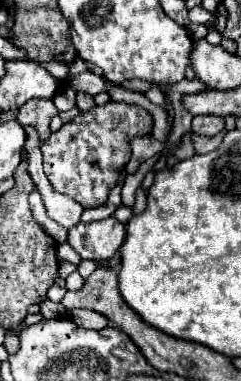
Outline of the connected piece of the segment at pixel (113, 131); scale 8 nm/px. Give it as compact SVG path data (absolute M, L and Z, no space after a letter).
M110 101L102 107L80 113L74 121L64 123L56 133L42 141L44 173L58 193L70 195L84 209L106 203L110 189L116 185L118 171L130 159L128 141L152 131L152 117L146 109L128 103Z

